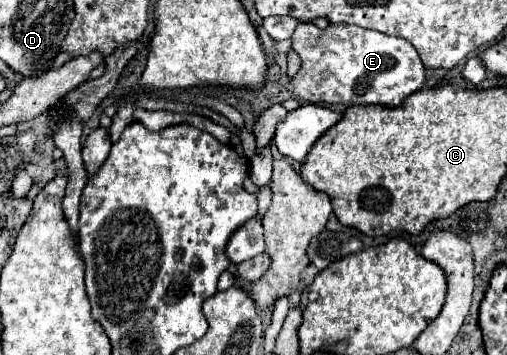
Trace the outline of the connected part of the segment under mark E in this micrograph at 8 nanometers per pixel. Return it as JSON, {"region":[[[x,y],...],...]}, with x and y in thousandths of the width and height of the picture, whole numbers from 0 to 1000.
{"region":[[[594,65],[578,93],[578,138],[594,161],[594,194],[574,217],[566,262],[602,290],[633,296],[759,296],[787,301],[811,262],[826,256],[838,234],[838,189],[819,144],[819,132],[787,104],[771,104],[748,87],[712,82],[704,70],[665,70],[653,65],[645,82],[625,82],[617,65]]]}

